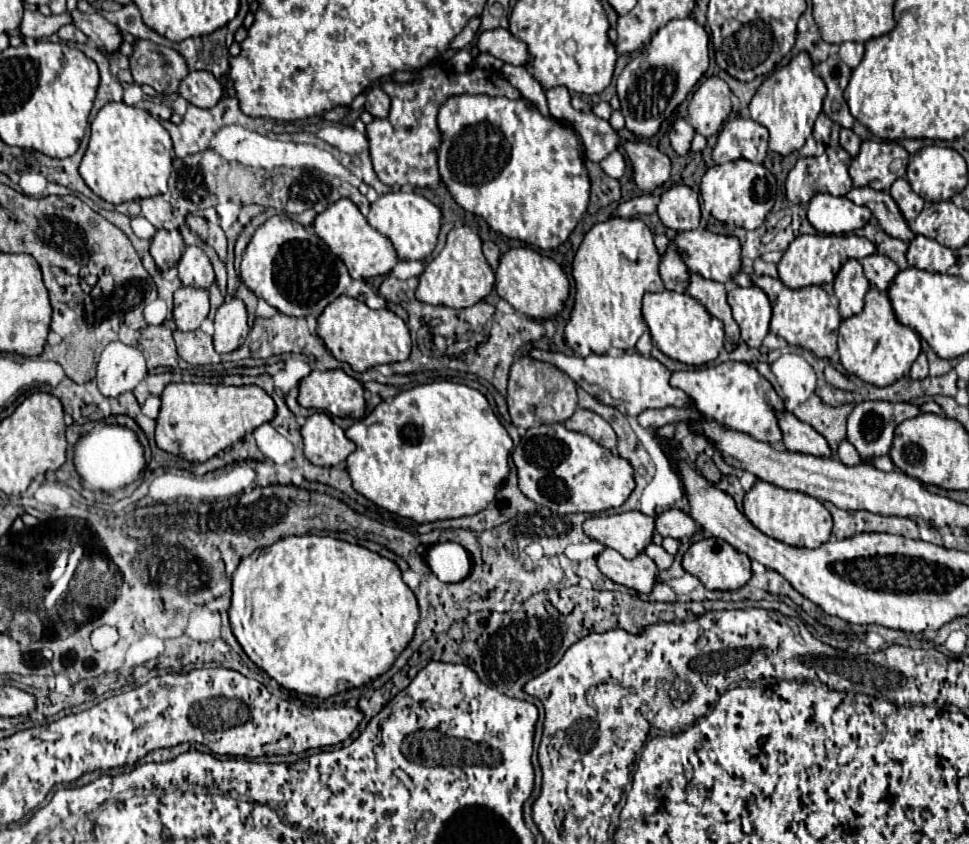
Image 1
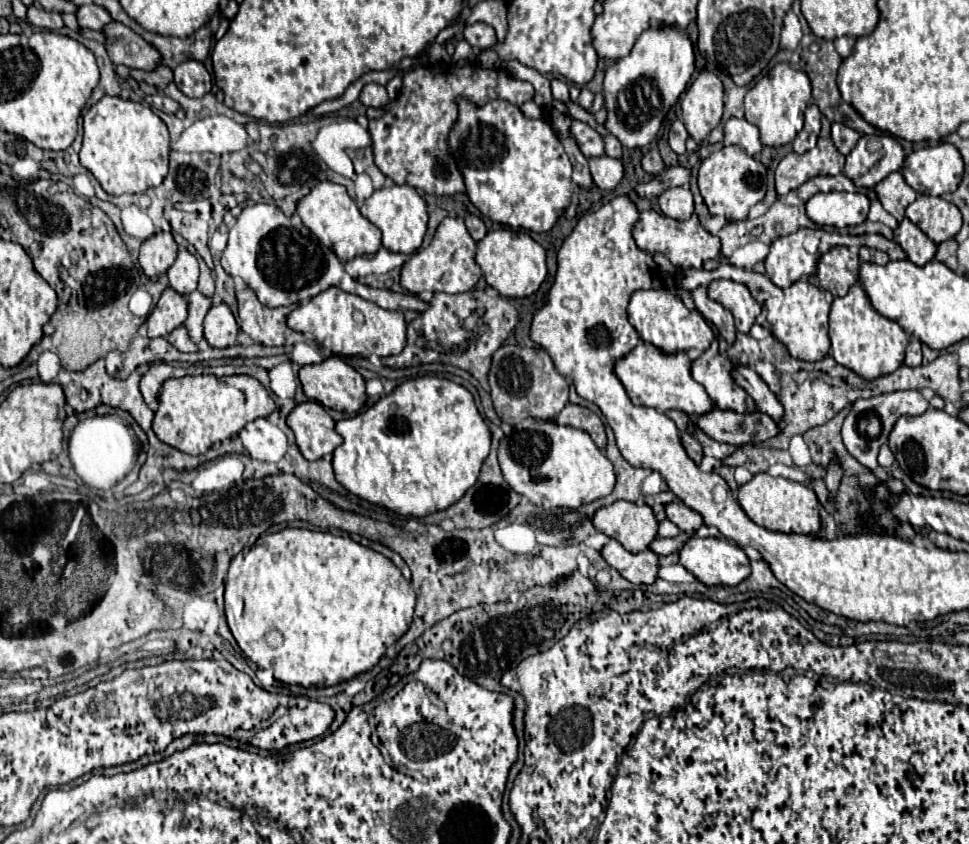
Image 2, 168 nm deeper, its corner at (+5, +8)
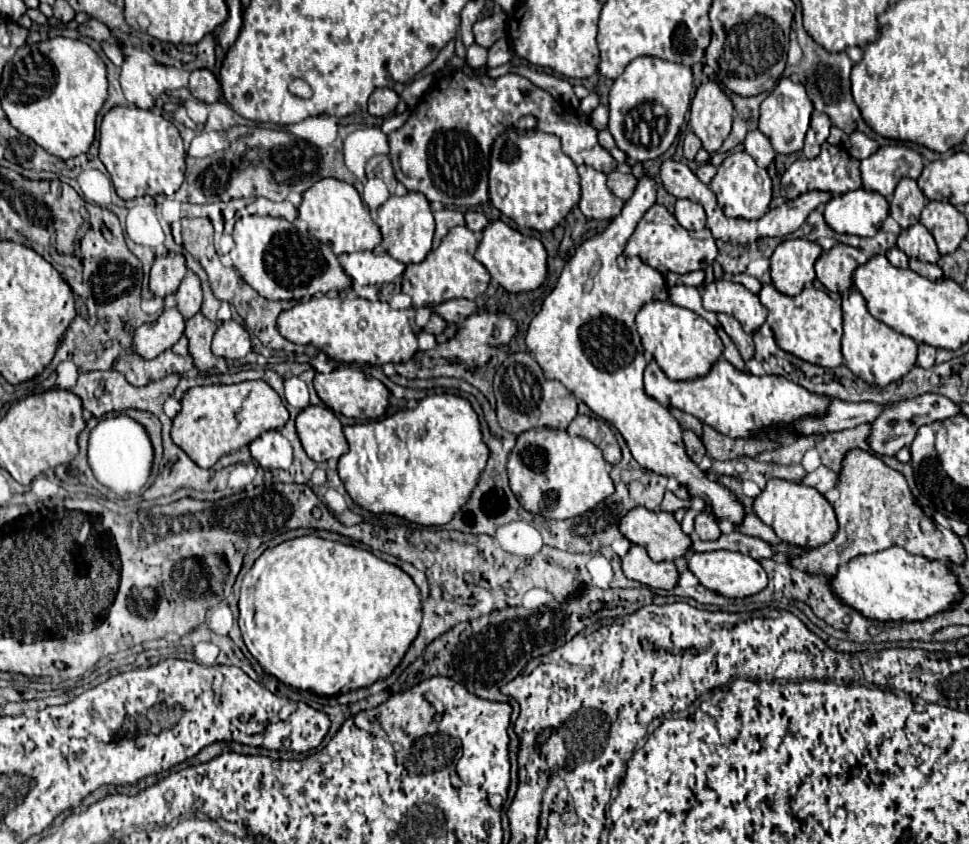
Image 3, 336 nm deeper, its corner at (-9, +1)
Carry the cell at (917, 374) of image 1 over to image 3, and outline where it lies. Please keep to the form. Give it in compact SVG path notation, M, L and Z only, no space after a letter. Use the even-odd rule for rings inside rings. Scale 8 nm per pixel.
M920 344L918 346L918 364L922 368L932 368L934 366L934 358L936 358L936 348L928 346L928 344Z

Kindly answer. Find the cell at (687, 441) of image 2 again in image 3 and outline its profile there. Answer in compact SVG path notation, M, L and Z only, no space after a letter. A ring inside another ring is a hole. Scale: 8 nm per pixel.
M686 430L686 432L684 432L684 444L686 444L686 452L688 452L688 456L692 458L692 462L694 462L694 464L700 464L700 460L702 460L704 454L706 454L706 448L704 448L702 440L700 440L694 432Z

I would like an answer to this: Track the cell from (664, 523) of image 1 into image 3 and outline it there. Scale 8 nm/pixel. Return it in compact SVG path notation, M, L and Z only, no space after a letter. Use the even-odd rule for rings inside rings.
M700 512L694 520L694 530L698 534L700 540L716 540L720 536L720 528L718 528L718 522L712 514L708 512Z

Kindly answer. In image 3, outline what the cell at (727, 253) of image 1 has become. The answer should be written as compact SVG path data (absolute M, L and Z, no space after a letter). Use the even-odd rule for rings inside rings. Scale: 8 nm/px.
M654 204L640 220L634 234L630 236L630 242L628 242L622 258L634 256L634 254L638 254L648 266L660 270L662 274L666 274L666 272L688 274L688 272L706 270L708 266L712 266L712 262L718 256L718 248L716 248L716 240L708 228L704 228L700 232L686 230L686 228L678 226L678 220L664 206Z

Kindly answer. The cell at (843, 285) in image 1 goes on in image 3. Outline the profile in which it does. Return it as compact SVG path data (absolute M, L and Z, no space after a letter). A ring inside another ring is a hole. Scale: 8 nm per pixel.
M838 244L816 262L816 278L830 292L846 294L854 286L854 270L866 262L866 256L852 246Z

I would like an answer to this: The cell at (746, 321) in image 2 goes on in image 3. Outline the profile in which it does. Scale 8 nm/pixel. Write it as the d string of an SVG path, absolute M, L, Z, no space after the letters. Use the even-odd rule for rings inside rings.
M728 278L706 284L702 300L706 310L734 316L748 334L754 334L766 322L768 316L768 310L762 306L756 294L746 290L742 284L730 282Z

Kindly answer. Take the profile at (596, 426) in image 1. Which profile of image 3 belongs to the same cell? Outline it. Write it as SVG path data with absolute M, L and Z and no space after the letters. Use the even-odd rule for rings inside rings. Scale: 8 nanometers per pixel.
M576 416L568 426L568 434L570 436L582 436L582 438L588 438L590 442L594 442L604 452L604 458L610 464L618 464L622 458L618 440L616 440L612 428L608 426L608 422L602 418Z

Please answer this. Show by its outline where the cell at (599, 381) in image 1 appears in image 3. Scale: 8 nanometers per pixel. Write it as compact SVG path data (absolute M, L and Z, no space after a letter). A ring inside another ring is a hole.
M724 358L716 360L706 376L694 380L670 380L656 360L652 360L644 372L644 390L662 406L692 414L700 422L730 438L760 436L764 430L790 424L804 414L822 414L830 404L830 398L818 398L816 394L810 394L806 388L782 376L742 374L734 370L734 366L730 366L730 362Z

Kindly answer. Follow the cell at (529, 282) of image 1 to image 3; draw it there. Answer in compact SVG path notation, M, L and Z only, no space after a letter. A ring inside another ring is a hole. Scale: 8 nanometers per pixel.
M492 222L484 232L478 244L474 258L490 272L490 276L508 292L528 292L544 284L548 276L548 252L544 244L534 236L522 236L518 230L506 226L504 222Z

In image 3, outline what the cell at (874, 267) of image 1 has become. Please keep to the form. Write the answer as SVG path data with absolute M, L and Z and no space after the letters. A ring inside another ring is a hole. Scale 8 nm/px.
M898 248L888 250L888 252L886 252L886 258L888 258L890 264L896 266L896 268L908 268L908 256L906 256L902 250L898 250Z

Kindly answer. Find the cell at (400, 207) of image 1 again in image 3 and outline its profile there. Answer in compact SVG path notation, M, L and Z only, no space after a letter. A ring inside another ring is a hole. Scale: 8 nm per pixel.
M408 192L406 196L390 196L388 202L384 202L378 208L378 216L376 216L376 224L382 230L382 246L384 250L404 262L404 264L412 264L412 262L422 262L430 248L432 248L432 236L434 236L434 214L430 208L430 202L426 200L424 194L420 192Z

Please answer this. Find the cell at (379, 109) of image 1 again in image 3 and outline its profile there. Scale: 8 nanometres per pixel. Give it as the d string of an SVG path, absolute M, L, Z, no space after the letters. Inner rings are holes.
M378 88L368 100L368 112L372 116L390 116L396 110L398 94L392 88Z

